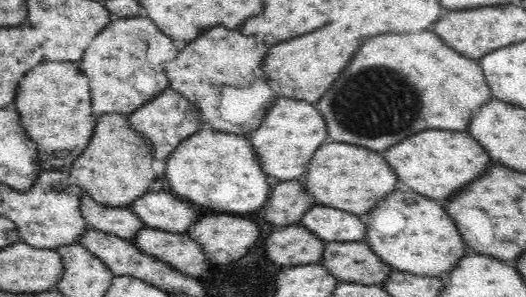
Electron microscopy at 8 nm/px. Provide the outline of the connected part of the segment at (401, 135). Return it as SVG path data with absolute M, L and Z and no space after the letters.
M426 29L366 38L333 85L314 105L324 117L328 142L360 145L382 153L420 131L466 131L472 115L478 113L488 99L494 98L478 61L454 51L431 29Z

